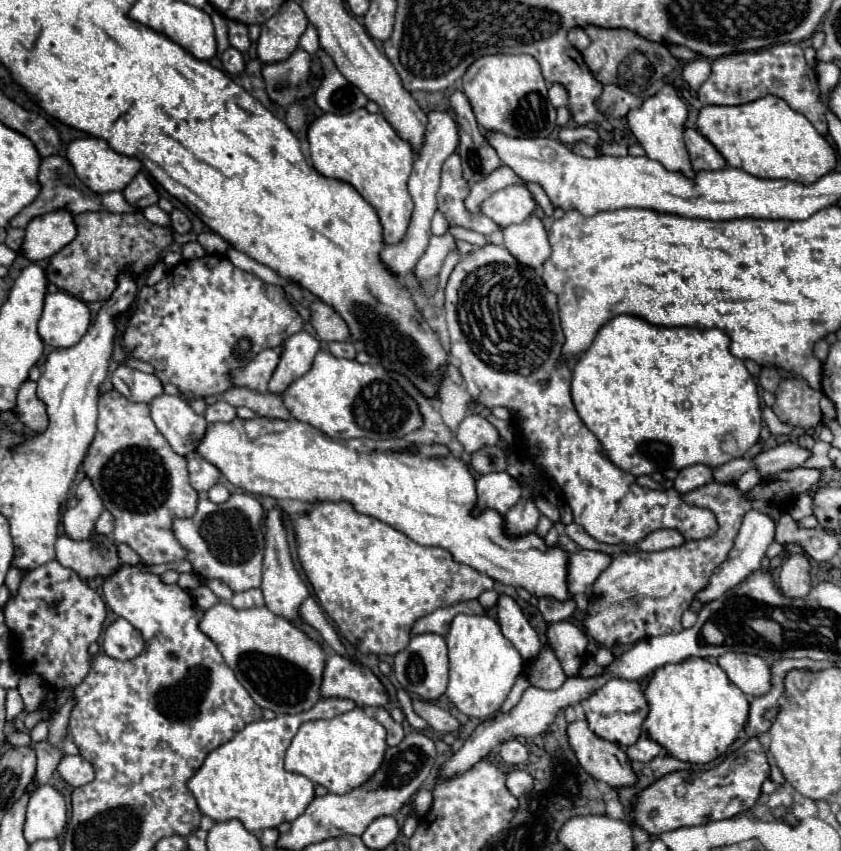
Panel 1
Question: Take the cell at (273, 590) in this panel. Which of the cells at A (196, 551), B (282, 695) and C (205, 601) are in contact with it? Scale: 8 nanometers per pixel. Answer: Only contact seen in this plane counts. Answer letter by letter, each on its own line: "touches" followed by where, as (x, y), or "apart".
A: touches (263, 548)
B: touches (277, 614)
C: apart

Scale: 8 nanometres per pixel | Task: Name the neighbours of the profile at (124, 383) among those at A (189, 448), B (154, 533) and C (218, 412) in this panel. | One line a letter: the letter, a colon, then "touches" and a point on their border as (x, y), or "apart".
A: touches (156, 397)
B: touches (127, 398)
C: apart

